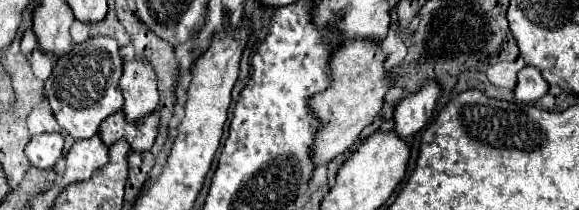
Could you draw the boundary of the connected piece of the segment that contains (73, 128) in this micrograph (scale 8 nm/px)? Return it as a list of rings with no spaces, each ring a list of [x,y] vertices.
[[[94,36],[82,44],[76,44],[66,56],[56,60],[50,78],[44,84],[46,98],[52,106],[58,126],[68,132],[74,140],[86,140],[98,134],[104,118],[120,110],[124,104],[120,92],[122,58],[118,54],[118,44],[114,38]]]

